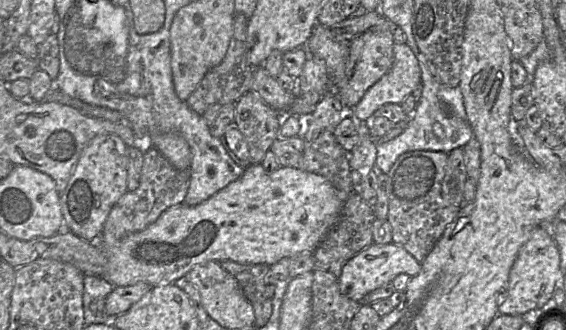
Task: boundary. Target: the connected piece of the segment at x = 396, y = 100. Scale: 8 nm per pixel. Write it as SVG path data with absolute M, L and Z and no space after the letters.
M406 43L394 44L391 69L373 84L352 110L361 121L369 122L385 104L401 104L421 84L418 60Z

